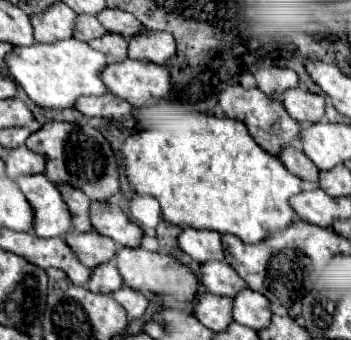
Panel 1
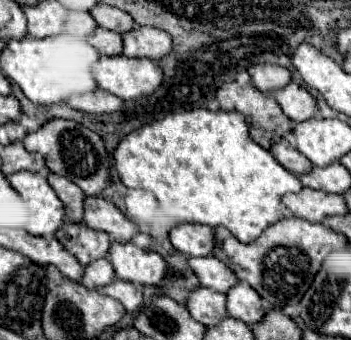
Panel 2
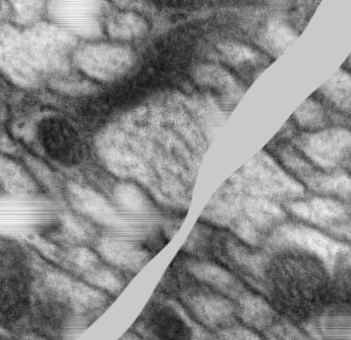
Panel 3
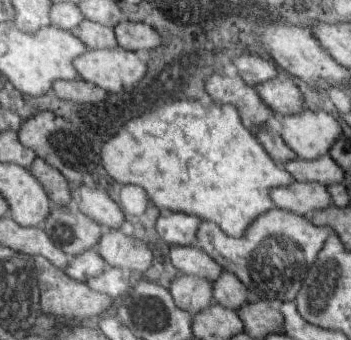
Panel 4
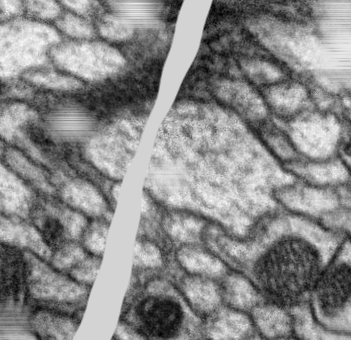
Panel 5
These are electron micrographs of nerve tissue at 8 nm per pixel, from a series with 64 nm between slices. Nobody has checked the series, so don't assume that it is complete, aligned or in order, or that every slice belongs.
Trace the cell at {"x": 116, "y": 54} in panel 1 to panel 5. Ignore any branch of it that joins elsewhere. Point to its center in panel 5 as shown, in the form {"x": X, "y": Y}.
{"x": 72, "y": 27}

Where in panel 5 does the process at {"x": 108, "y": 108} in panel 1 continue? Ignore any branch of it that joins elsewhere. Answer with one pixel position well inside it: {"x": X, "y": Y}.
{"x": 49, "y": 79}

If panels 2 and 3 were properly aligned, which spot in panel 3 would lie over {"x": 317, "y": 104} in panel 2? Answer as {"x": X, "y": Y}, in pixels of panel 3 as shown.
{"x": 331, "y": 115}

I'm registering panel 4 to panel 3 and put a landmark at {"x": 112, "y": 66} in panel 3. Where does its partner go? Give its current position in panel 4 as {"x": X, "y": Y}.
{"x": 128, "y": 78}

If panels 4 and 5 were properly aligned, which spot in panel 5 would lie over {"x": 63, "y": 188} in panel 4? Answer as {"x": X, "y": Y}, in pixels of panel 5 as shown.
{"x": 51, "y": 183}

